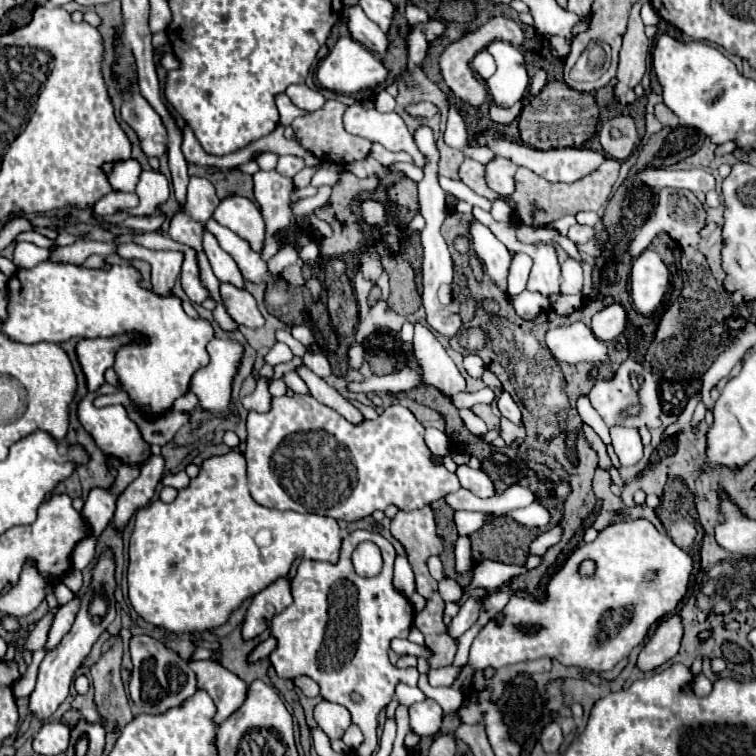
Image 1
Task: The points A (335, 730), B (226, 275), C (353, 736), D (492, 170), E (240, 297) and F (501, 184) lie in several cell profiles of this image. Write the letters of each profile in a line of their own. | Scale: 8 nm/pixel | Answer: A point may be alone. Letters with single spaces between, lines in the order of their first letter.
A
B
C
D F
E

